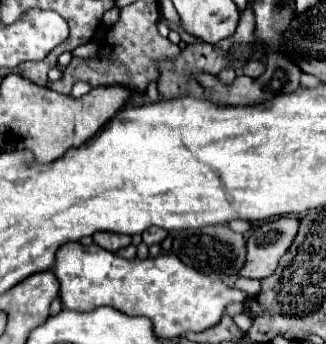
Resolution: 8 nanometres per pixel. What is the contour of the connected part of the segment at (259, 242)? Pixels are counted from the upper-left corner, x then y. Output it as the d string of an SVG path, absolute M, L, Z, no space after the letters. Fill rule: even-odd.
M280 217L256 227L248 239L246 267L238 271L238 277L264 279L272 275L274 267L278 267L278 259L288 251L290 243L294 241L296 231L296 217Z

